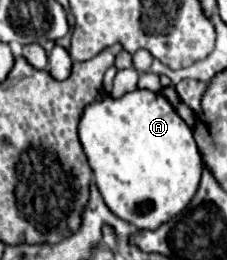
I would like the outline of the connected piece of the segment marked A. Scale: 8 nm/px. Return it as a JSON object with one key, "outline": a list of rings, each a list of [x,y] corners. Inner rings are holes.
{"outline":[[[134,90],[120,98],[106,94],[102,100],[96,100],[84,108],[78,128],[80,144],[88,156],[88,164],[94,174],[94,182],[106,202],[106,206],[124,222],[140,230],[156,230],[160,224],[166,224],[172,216],[180,214],[192,200],[198,190],[202,160],[196,148],[192,130],[178,116],[174,106],[160,92]]]}

